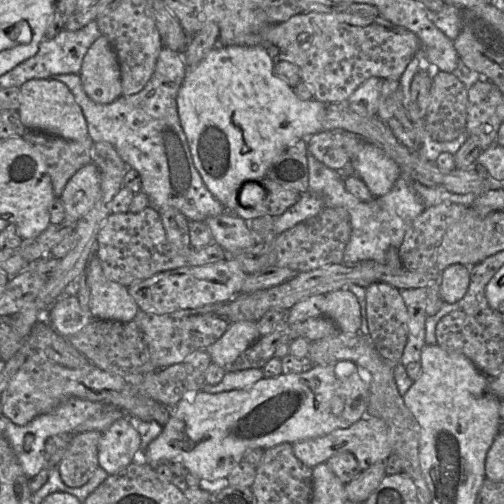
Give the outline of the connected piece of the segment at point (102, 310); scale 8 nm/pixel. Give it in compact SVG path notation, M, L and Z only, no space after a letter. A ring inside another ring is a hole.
M95 253L89 259L86 277L90 288L90 312L93 319L129 322L140 309L127 287L108 279Z

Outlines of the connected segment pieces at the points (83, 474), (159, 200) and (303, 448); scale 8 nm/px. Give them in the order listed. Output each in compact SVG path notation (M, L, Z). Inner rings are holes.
M86 431L75 434L58 465L65 485L79 488L85 485L99 467L98 445L103 432Z
M163 47L152 77L140 92L121 95L110 104L99 104L89 98L81 85L79 95L74 98L86 119L91 140L111 143L128 168L140 174L142 192L147 195L150 207L158 211L172 207L189 221L205 221L227 210L208 190L195 168L180 122L177 95L187 68L183 53Z
M367 415L348 428L337 429L321 437L298 441L292 444L292 448L294 455L310 468L326 463L331 457L341 452L350 452L356 457L361 471L379 461L386 461L393 453L390 430L385 422L377 417Z

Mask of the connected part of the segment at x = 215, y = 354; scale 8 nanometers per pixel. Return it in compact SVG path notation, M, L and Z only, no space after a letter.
M257 321L231 322L224 335L205 350L212 363L228 369L260 337Z

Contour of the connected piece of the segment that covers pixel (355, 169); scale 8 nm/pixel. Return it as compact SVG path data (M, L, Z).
M369 142L352 159L350 168L353 174L364 181L374 197L386 195L401 171L390 156Z

